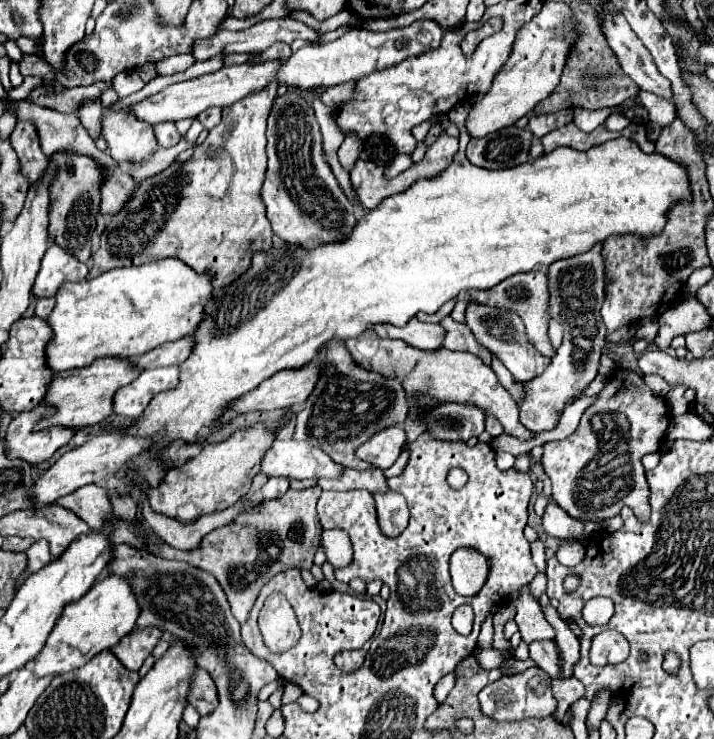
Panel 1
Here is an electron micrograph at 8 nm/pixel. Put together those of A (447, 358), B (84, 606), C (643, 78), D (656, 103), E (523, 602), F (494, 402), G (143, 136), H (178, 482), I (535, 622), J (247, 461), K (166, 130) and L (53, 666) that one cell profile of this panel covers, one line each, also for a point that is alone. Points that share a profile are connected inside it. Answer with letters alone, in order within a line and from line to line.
A F
B L
C
D
E I
G
H J
K

